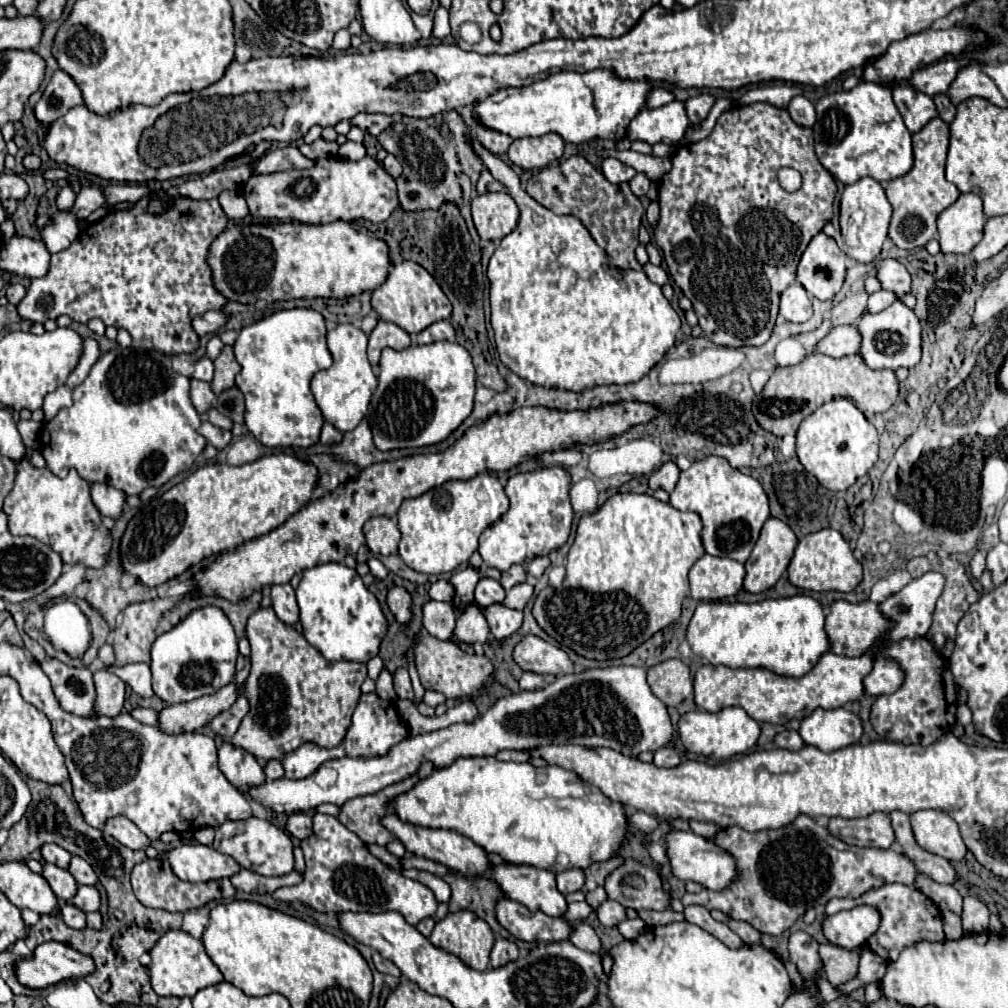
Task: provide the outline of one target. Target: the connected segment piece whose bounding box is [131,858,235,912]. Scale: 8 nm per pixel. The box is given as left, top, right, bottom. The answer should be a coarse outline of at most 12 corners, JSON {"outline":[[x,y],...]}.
{"outline":[[163,858],[131,872],[137,900],[147,908],[187,912],[229,900],[229,878],[183,882]]}

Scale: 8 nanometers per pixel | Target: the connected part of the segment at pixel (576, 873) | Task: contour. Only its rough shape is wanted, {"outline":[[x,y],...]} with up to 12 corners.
{"outline":[[579,868],[557,874],[557,888],[561,894],[581,890],[585,874]]}

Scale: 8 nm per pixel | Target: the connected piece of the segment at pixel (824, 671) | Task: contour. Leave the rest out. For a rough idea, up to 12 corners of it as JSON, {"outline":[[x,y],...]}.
{"outline":[[825,652],[787,678],[705,664],[695,704],[787,724],[863,696],[873,654]]}

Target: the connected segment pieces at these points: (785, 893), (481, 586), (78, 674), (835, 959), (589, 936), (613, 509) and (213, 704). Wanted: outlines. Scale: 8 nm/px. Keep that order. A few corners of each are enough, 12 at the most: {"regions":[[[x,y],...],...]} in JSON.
{"regions":[[[805,814],[777,830],[721,828],[739,878],[685,894],[773,936],[831,898],[919,870],[849,848]],[[481,578],[475,586],[475,602],[491,606],[505,598],[497,580]],[[55,658],[43,672],[67,712],[93,716],[93,674]],[[819,946],[827,980],[835,986],[857,976],[861,950]],[[585,922],[573,924],[571,938],[585,952],[599,952],[601,942]],[[649,494],[583,516],[537,624],[589,660],[681,616],[701,518]],[[233,680],[213,696],[171,704],[159,712],[169,734],[201,730],[229,710],[243,684]]]}

